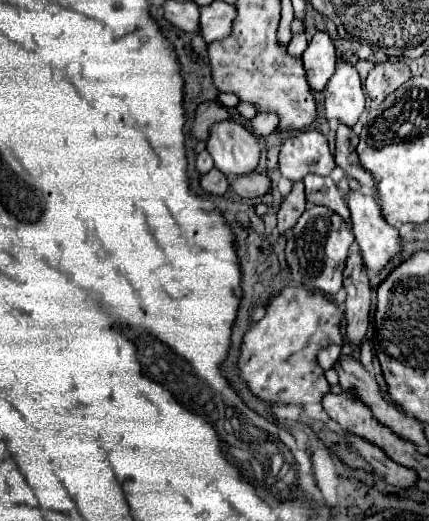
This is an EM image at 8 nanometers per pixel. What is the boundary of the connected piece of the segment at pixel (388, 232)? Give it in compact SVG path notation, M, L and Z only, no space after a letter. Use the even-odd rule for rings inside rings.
M348 191L346 205L352 213L352 231L364 265L372 271L382 269L402 249L398 229L382 219L374 195Z

